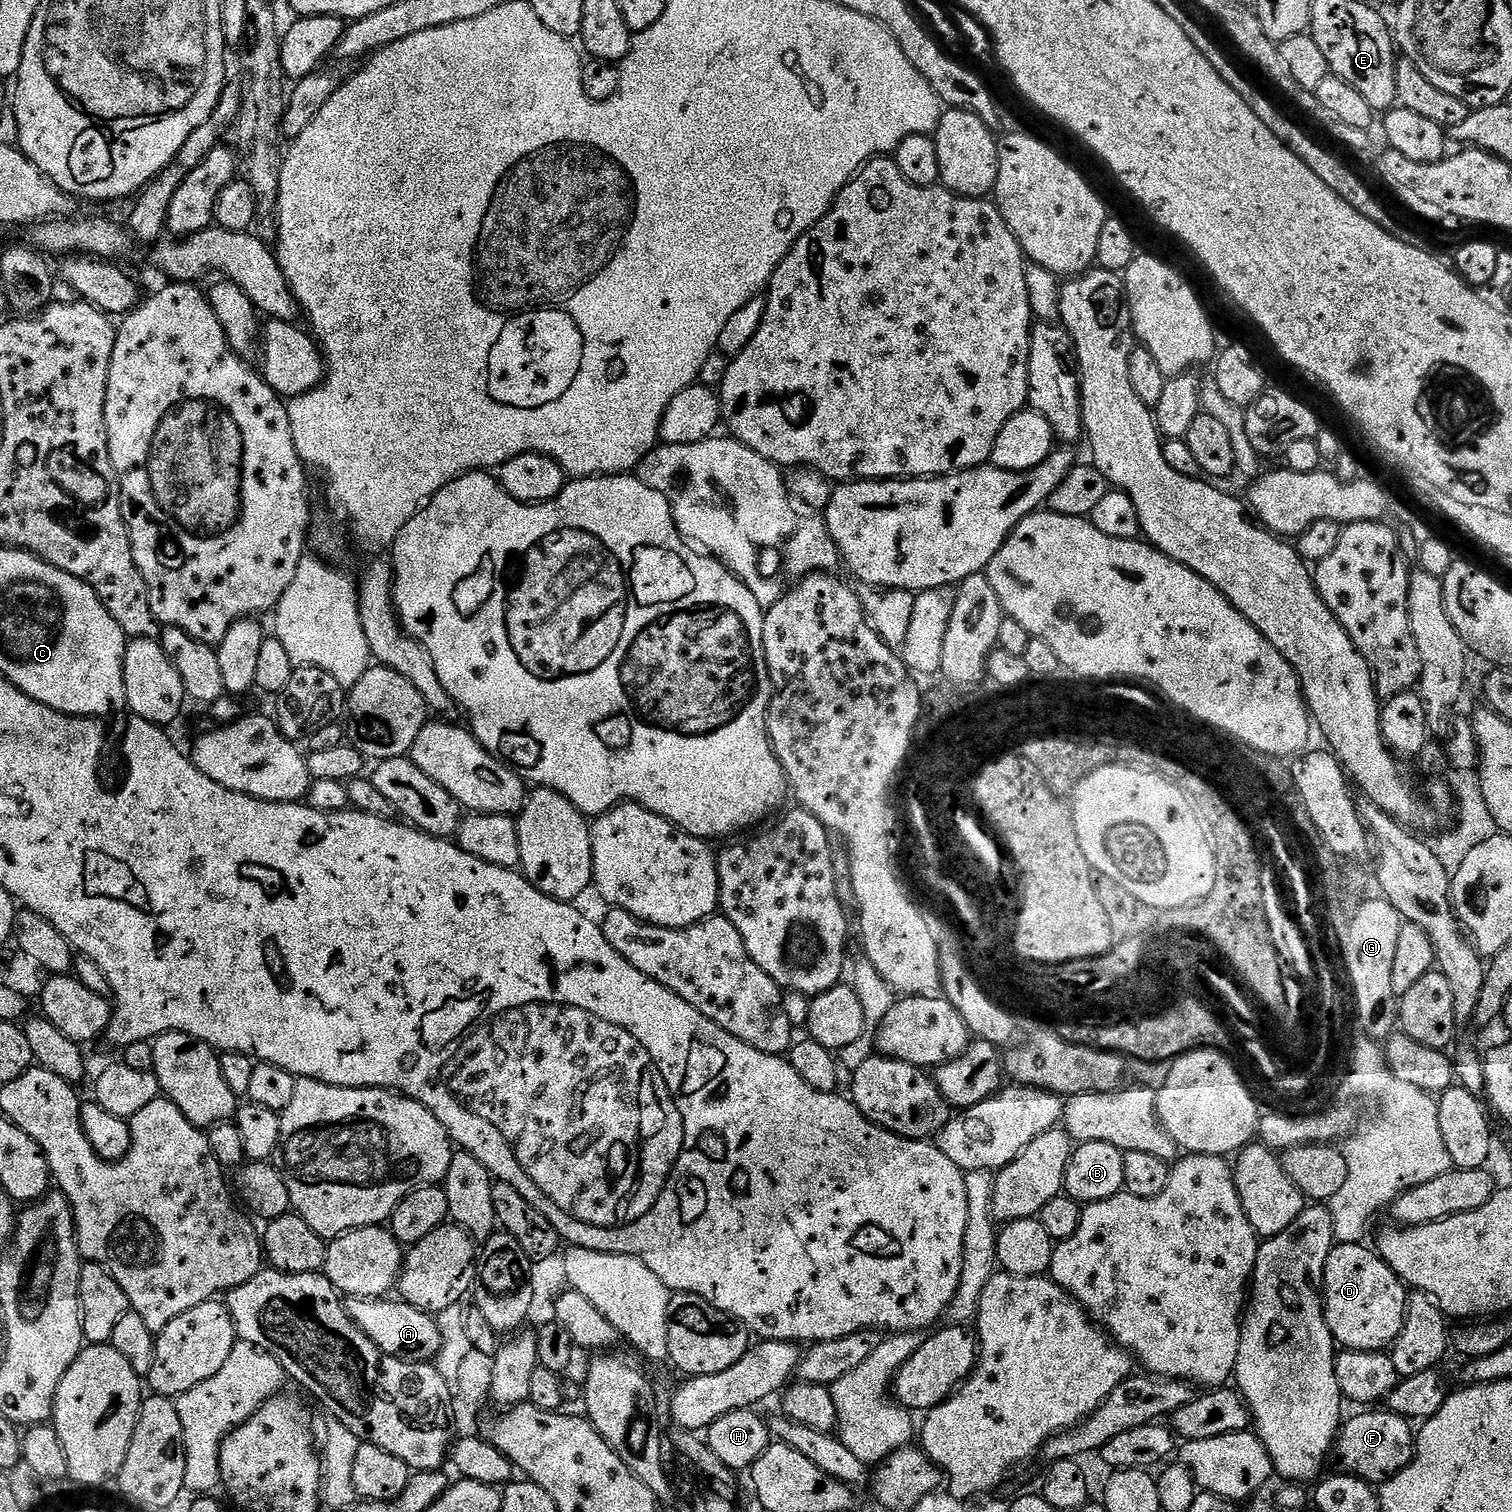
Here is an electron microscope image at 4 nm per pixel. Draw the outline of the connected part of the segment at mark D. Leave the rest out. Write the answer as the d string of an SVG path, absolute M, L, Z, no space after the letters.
M1336 1244L1326 1258L1322 1295L1324 1317L1332 1331L1332 1339L1341 1349L1350 1352L1383 1352L1392 1343L1404 1325L1408 1309L1408 1293L1403 1280L1390 1270L1375 1251L1359 1244Z

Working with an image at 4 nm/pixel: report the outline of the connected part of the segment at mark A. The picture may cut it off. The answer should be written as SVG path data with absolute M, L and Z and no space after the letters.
M352 1298L346 1307L352 1321L360 1327L362 1334L366 1334L366 1338L370 1338L370 1342L378 1346L378 1350L411 1364L427 1364L440 1355L440 1331L433 1313L418 1310L399 1298Z

